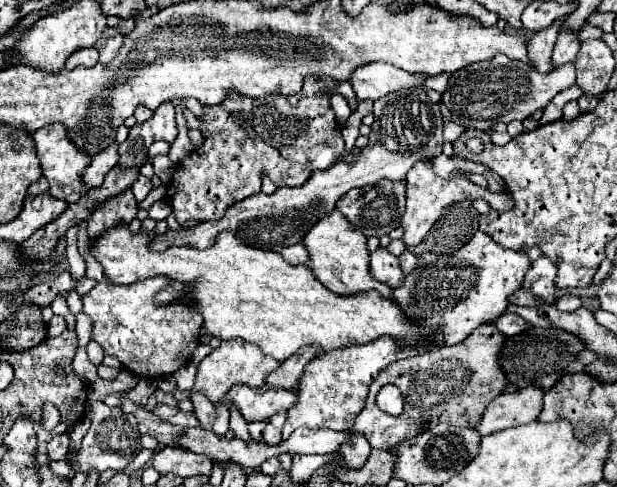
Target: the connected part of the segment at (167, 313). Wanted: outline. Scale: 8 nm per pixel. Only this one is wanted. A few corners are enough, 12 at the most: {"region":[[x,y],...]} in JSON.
{"region":[[168,276],[104,278],[82,298],[92,340],[150,380],[184,366],[202,314],[154,304]]}

